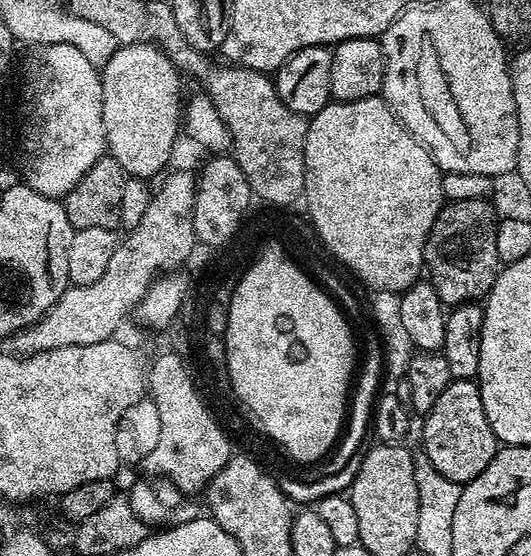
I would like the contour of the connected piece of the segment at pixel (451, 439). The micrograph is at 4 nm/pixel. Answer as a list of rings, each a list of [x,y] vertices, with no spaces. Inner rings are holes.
[[[453,379],[442,389],[442,397],[434,401],[434,409],[423,416],[424,447],[422,454],[428,458],[430,465],[450,477],[450,481],[461,485],[468,483],[490,465],[496,456],[498,440],[490,421],[486,421],[486,409],[482,405],[482,393],[479,382],[471,379]]]

